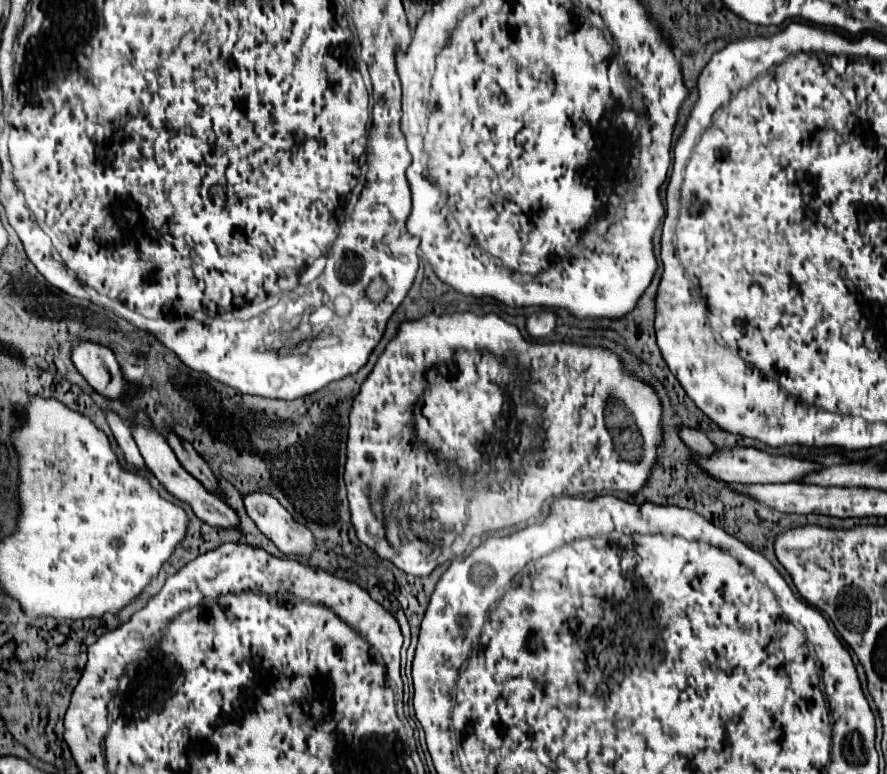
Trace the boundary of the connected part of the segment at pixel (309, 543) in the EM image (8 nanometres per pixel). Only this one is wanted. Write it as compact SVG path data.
M252 492L244 496L244 506L260 532L264 532L282 554L306 556L316 548L316 538L312 532L304 524L296 522L272 494Z

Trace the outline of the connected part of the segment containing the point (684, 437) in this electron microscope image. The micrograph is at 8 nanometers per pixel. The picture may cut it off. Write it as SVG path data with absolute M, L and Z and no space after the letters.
M682 426L682 428L678 428L678 436L680 436L680 440L682 440L692 452L698 452L698 454L710 454L710 452L714 452L712 442L710 442L710 440L706 438L706 434L700 432L700 430Z

